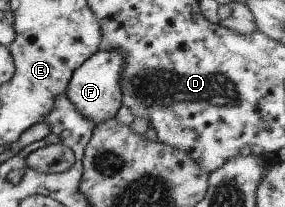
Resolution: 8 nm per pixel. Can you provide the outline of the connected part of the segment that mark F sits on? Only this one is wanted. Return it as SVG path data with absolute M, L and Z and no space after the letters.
M96 51L72 72L65 87L64 94L72 107L96 126L114 118L114 114L120 109L119 71L122 62L121 55L115 51Z

